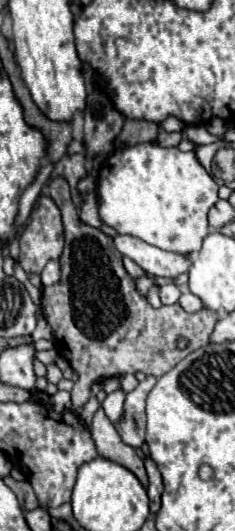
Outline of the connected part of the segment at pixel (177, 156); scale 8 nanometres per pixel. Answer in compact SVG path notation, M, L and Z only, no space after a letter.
M144 142L116 150L98 176L98 214L118 234L136 236L160 250L198 252L208 234L208 210L218 202L218 184L196 162L194 152Z

